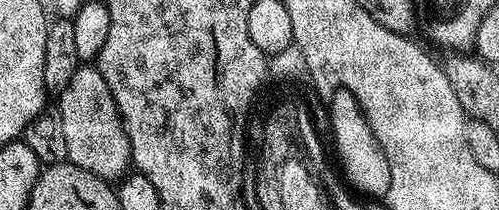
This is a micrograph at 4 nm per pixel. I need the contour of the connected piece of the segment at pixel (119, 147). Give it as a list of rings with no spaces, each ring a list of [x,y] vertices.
[[[80,65],[69,85],[65,85],[57,97],[57,109],[61,113],[65,132],[67,162],[81,169],[89,169],[89,173],[108,181],[128,174],[132,166],[131,146],[117,109],[117,101],[113,101],[113,93],[105,77],[101,77],[98,66]]]

